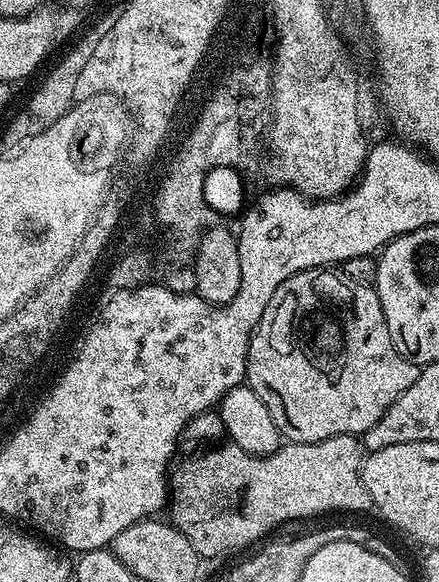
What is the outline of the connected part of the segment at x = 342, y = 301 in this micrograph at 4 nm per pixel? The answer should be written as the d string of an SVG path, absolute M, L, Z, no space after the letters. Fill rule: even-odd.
M328 267L307 269L283 281L278 291L274 291L266 311L262 311L262 319L252 332L248 344L247 388L252 389L258 395L258 399L262 399L262 403L266 403L266 411L270 411L270 419L274 419L281 438L298 445L318 443L347 433L363 435L370 427L374 427L374 423L378 423L378 419L382 419L384 412L407 391L410 383L414 383L414 379L418 379L421 371L421 366L415 365L413 361L407 361L394 347L394 339L390 339L390 331L386 327L386 315L382 315L382 303L375 288L371 284L359 285L356 281L347 281L346 278L332 272L336 271Z

